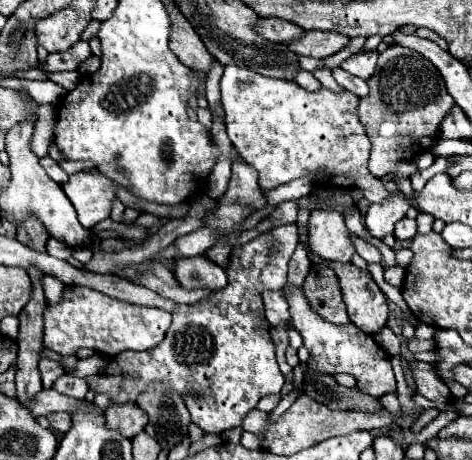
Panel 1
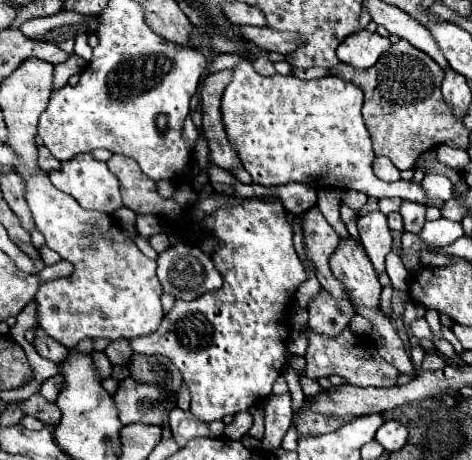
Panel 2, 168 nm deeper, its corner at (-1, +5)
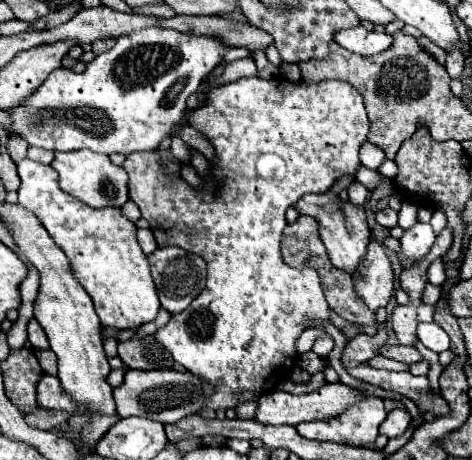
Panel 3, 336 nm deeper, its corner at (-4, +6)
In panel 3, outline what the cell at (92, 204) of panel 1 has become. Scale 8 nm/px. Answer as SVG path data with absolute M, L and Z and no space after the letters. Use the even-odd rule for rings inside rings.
M91 150L55 152L55 160L51 162L51 166L59 174L59 186L67 194L89 204L91 208L107 208L107 206L121 208L129 200L127 172L121 166L111 164L109 156L103 156L103 154L97 154L97 152L91 152Z

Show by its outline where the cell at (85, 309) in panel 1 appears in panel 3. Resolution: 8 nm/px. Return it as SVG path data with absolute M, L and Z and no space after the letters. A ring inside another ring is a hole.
M25 158L17 164L17 170L21 178L19 204L41 220L49 236L65 252L75 280L95 304L101 326L129 330L153 322L161 304L149 260L135 238L135 224L119 208L95 210L63 192L57 184L57 172L51 166Z

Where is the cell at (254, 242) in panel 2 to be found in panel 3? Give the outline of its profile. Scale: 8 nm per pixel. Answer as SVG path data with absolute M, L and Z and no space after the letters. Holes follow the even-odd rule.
M249 76L249 78L241 78L237 82L231 82L231 84L223 84L215 90L209 92L207 96L207 104L203 108L197 108L191 112L189 116L189 124L193 128L197 128L199 132L203 132L215 146L215 152L217 152L217 164L213 164L213 170L211 170L211 178L205 180L205 186L203 190L195 190L191 186L187 186L185 180L181 178L171 178L171 176L165 176L161 172L161 162L159 162L159 154L157 152L135 152L135 154L129 154L123 162L123 168L125 172L129 174L129 200L133 200L139 210L141 210L141 216L145 220L149 220L151 224L151 230L153 230L153 236L157 240L159 246L179 246L183 250L189 250L197 256L201 256L205 262L207 262L207 288L203 290L203 294L199 294L195 298L195 310L183 310L179 314L173 314L171 320L157 330L155 338L159 344L163 344L175 362L179 362L181 366L185 366L191 374L199 376L199 378L205 378L205 382L209 382L215 390L213 394L205 400L205 408L211 408L211 410L227 410L227 408L235 408L235 398L243 392L253 392L255 396L261 396L263 392L269 392L277 380L281 376L287 376L289 370L295 366L295 340L301 336L301 332L309 326L313 326L313 322L317 320L329 320L329 314L327 314L327 300L323 296L323 290L321 290L321 282L319 282L319 274L315 274L315 270L311 268L291 268L283 262L283 256L281 256L281 234L287 226L287 220L285 220L285 212L289 206L293 206L303 194L307 192L327 192L333 182L337 182L339 178L343 176L355 176L359 166L361 166L361 160L359 160L359 150L361 150L361 144L367 142L367 134L369 134L369 118L367 118L367 112L365 112L365 106L363 106L363 96L349 84L349 82L343 82L343 80L325 80L325 82L317 82L317 84L307 84L307 82L289 82L289 80L283 80L283 78L275 78L275 80L263 80L263 78L257 78L257 76Z

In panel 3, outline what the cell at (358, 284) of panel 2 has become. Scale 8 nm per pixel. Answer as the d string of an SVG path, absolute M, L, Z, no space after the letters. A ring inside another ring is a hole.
M323 192L323 194L305 194L303 198L297 200L295 204L299 214L309 214L313 216L319 226L321 226L321 240L327 248L327 254L331 258L331 262L345 270L351 276L359 276L359 266L367 254L367 244L371 238L367 220L365 220L365 210L363 208L355 208L349 202L341 202L337 194L333 192Z

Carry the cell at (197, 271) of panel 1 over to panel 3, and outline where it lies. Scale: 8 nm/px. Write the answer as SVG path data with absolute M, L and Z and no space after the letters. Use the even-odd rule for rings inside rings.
M165 246L165 248L157 248L153 254L147 256L149 264L151 264L151 274L153 280L157 284L157 294L161 300L161 306L165 310L169 310L171 314L183 312L195 296L201 294L201 290L205 288L205 278L207 278L207 264L203 262L201 256L195 256L183 248L175 248L175 246Z

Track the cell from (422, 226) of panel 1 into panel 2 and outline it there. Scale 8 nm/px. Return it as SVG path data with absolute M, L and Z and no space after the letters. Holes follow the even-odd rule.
M404 199L402 201L402 207L400 207L400 215L402 215L402 221L404 221L404 231L420 233L420 227L426 221L424 213L426 213L426 207L422 203Z

